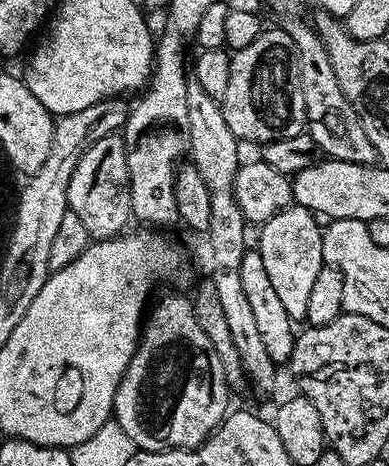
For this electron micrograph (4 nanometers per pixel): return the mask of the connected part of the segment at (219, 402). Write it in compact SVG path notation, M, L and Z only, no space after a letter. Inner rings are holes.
M169 294L155 306L156 302L148 311L137 350L115 392L112 417L141 450L192 450L224 420L230 409L231 391L225 383L223 364L219 364L211 340L207 340L207 332L195 320L192 301L181 294Z

